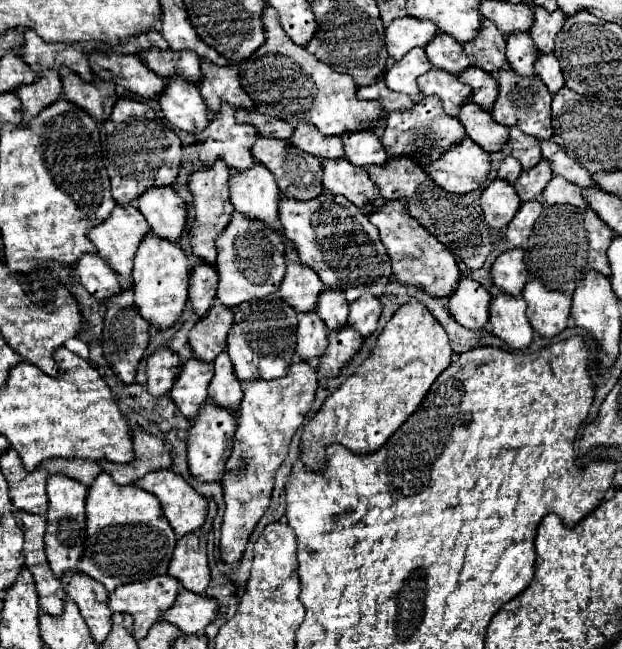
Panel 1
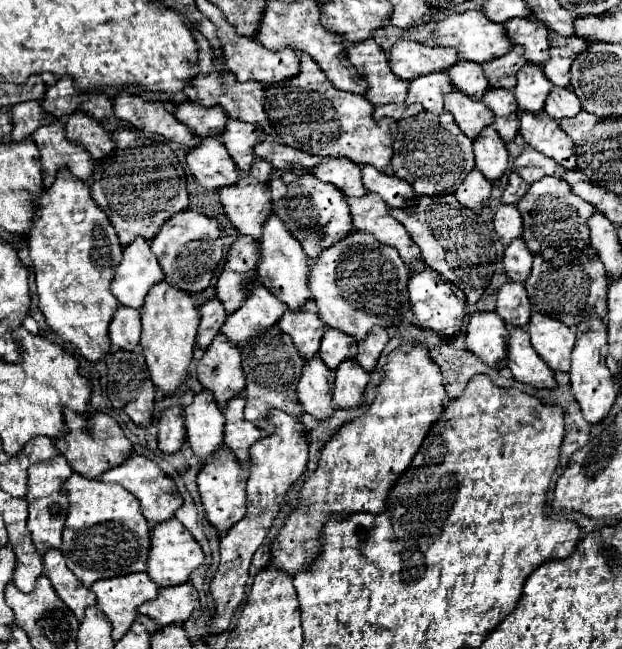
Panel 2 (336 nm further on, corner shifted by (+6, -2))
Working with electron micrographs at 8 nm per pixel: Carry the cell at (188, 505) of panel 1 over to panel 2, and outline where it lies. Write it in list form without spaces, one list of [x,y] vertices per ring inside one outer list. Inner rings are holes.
[[[132,453],[132,457],[128,457],[126,463],[122,463],[118,467],[106,471],[102,475],[102,481],[106,481],[106,483],[118,483],[124,489],[128,489],[134,497],[138,497],[142,515],[148,519],[150,525],[158,525],[158,523],[164,523],[164,521],[172,519],[174,513],[176,513],[176,509],[180,509],[182,503],[184,503],[184,499],[180,497],[180,493],[176,489],[174,479],[170,475],[166,475],[152,459],[136,455],[136,453]]]

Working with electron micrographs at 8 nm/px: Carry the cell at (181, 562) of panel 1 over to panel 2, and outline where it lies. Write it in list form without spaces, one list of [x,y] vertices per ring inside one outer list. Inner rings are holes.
[[[170,519],[154,527],[152,531],[152,549],[148,555],[148,575],[152,581],[160,587],[170,587],[170,585],[180,585],[190,579],[190,575],[204,563],[204,553],[198,541],[190,535],[190,531],[178,521]]]

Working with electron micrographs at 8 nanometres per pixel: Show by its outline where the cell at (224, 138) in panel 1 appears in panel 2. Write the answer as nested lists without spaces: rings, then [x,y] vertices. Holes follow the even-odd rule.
[[[256,157],[256,161],[252,163],[250,171],[240,171],[238,185],[228,185],[228,187],[218,189],[224,213],[228,215],[228,219],[232,221],[232,225],[242,235],[260,239],[260,235],[262,235],[262,223],[264,223],[262,219],[266,219],[272,213],[272,199],[270,199],[270,189],[268,189],[268,177],[270,177],[270,173],[272,173],[270,161],[262,161],[260,157]]]

